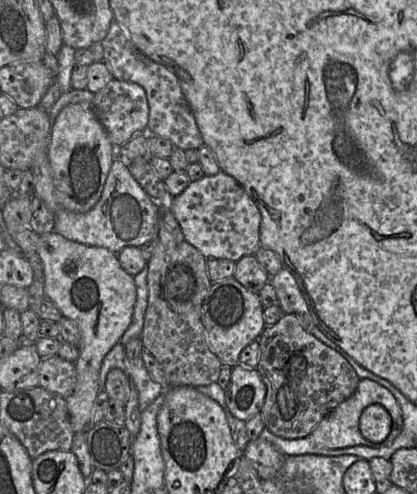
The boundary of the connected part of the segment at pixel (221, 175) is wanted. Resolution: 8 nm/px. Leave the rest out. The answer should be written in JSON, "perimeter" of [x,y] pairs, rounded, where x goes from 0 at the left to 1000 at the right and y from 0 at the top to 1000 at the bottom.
{"perimeter":[[[532,344],[458,366],[436,391],[410,399],[405,423],[429,449],[444,486],[494,524],[568,530],[585,518],[612,516],[624,500],[624,425],[580,374]]]}

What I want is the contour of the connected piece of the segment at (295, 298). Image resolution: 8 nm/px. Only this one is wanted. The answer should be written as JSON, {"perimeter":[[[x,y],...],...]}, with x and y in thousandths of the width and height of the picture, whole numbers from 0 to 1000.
{"perimeter":[[[679,538],[659,557],[647,561],[647,573],[659,583],[679,632],[707,638],[722,660],[748,676],[746,670],[758,658],[703,553]]]}

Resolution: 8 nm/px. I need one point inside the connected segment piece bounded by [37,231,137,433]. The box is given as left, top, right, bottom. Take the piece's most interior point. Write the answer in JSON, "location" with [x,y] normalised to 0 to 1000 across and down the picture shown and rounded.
{"location":[209,575]}

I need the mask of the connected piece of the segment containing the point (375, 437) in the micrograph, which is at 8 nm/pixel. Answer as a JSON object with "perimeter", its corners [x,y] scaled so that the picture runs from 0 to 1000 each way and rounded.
{"perimeter":[[[890,818],[866,836],[861,864],[868,881],[894,897],[914,897],[930,885],[940,862],[933,834],[911,818]]]}

